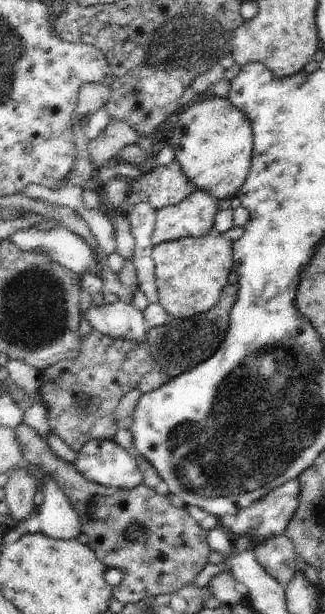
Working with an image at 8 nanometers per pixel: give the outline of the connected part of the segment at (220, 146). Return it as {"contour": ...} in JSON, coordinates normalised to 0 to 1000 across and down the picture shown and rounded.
{"contour":[[[637,158],[560,179],[538,194],[526,238],[582,292],[612,309],[646,311],[662,324],[732,321],[782,275],[782,200],[708,161]]]}

